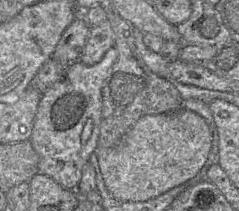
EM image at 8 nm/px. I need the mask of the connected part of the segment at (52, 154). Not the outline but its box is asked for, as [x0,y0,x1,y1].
[30,46,118,190]

